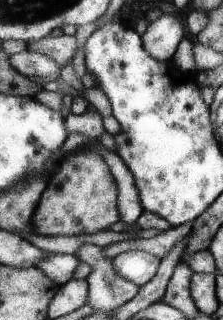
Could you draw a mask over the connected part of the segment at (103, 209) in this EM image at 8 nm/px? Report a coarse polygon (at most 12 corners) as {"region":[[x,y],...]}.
{"region":[[97,147],[48,180],[32,230],[79,236],[121,221],[119,187]]}

